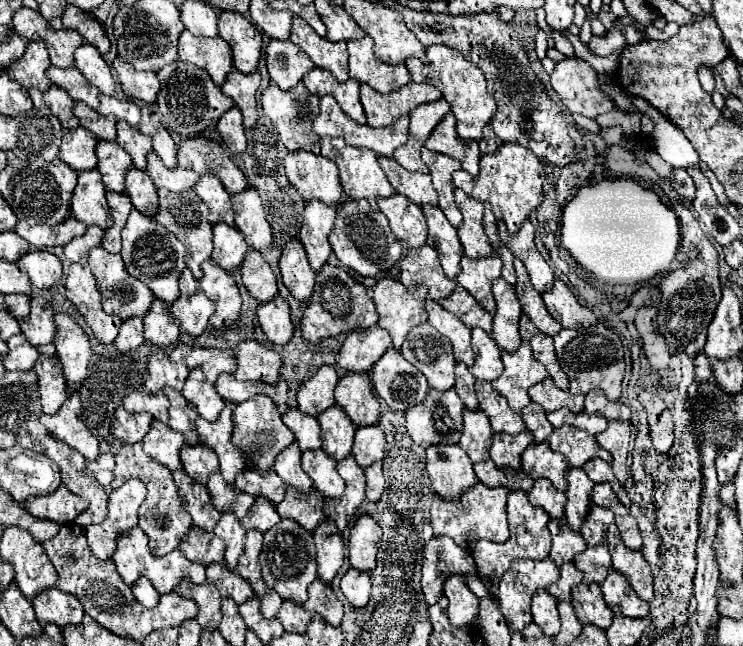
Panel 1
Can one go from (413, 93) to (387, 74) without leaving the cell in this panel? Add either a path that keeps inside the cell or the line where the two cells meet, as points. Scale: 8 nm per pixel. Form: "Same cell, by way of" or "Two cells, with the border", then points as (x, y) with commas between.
Two cells, with the border (381, 94), (397, 92), (397, 89), (403, 88), (406, 84), (409, 84), (411, 81)

